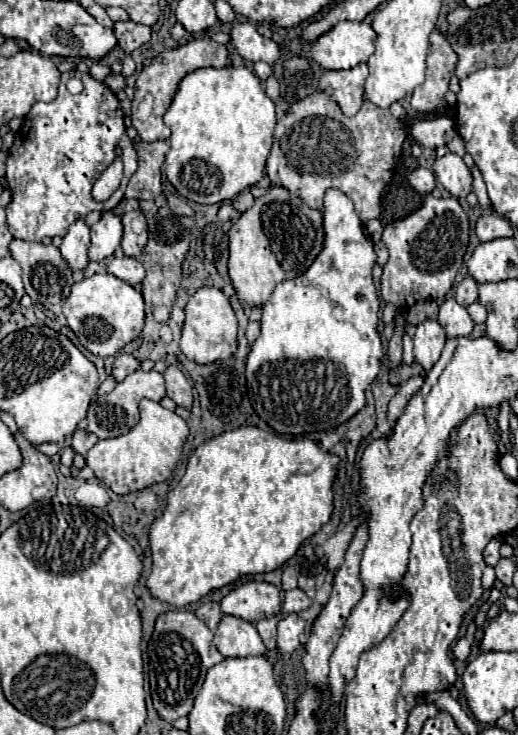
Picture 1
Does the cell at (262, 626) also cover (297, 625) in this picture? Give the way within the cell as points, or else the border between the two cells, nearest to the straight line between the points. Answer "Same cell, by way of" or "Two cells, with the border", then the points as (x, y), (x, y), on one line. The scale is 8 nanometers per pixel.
Two cells, with the border (276, 649), (277, 623), (279, 623), (279, 621), (282, 619), (282, 615)

